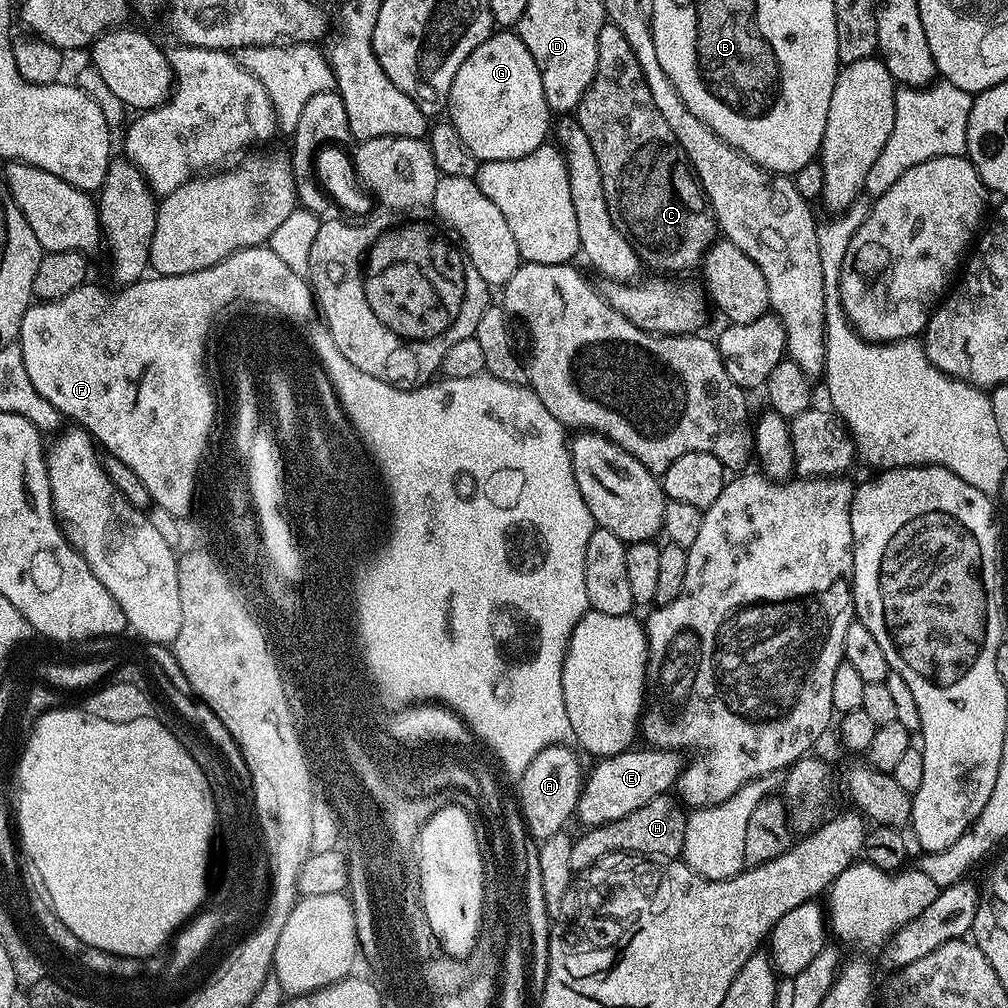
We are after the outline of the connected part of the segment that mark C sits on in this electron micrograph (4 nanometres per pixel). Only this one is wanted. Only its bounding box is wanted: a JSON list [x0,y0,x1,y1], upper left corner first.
[574,23,718,274]

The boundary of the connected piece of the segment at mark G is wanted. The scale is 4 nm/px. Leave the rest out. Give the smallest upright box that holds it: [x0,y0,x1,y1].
[447,30,550,161]

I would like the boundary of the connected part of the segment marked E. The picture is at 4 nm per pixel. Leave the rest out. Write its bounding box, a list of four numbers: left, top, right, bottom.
[575,746,682,829]

